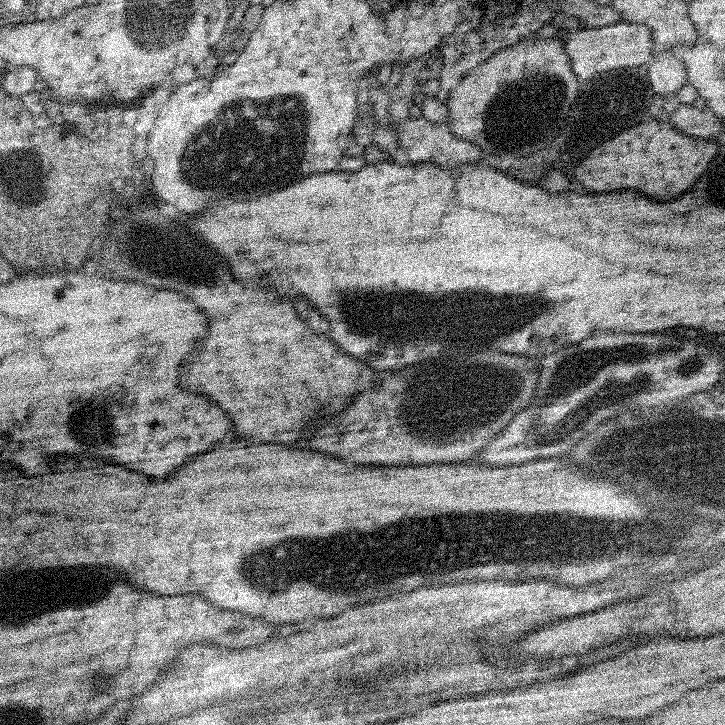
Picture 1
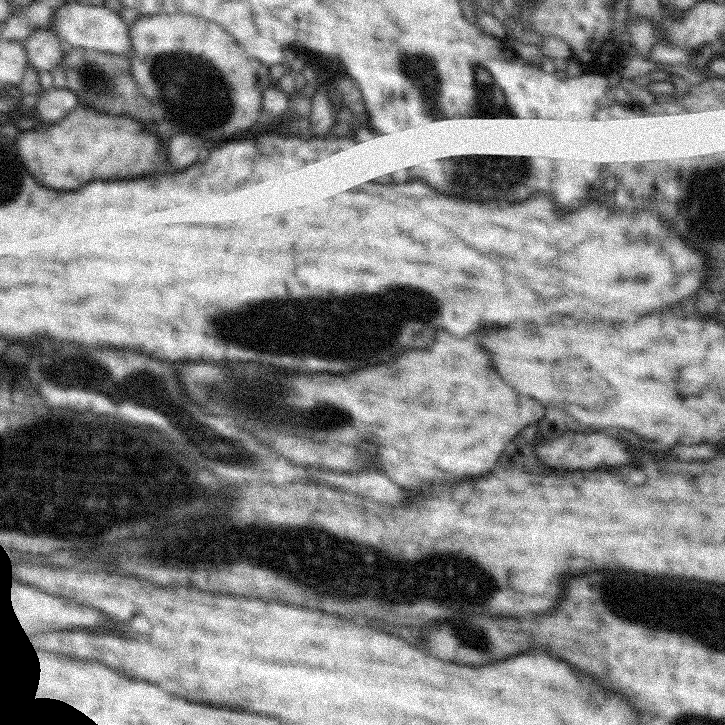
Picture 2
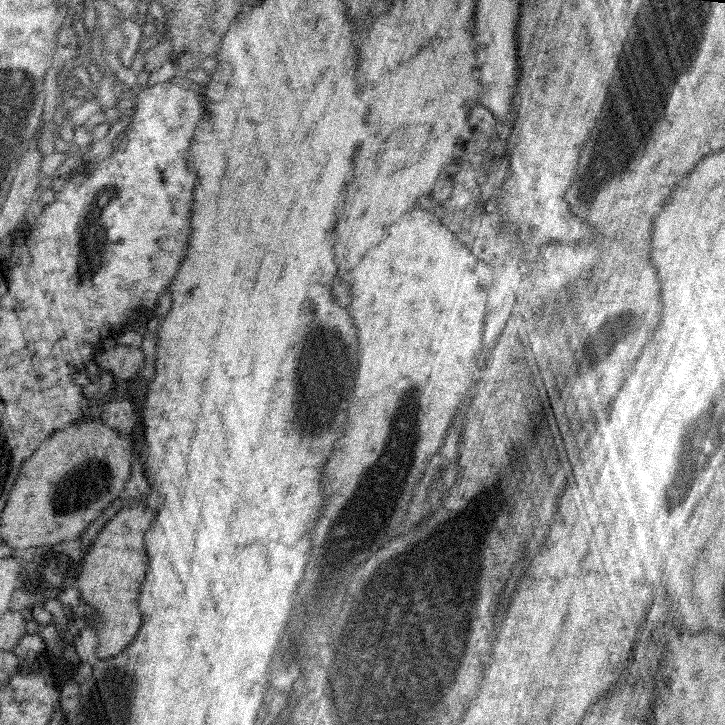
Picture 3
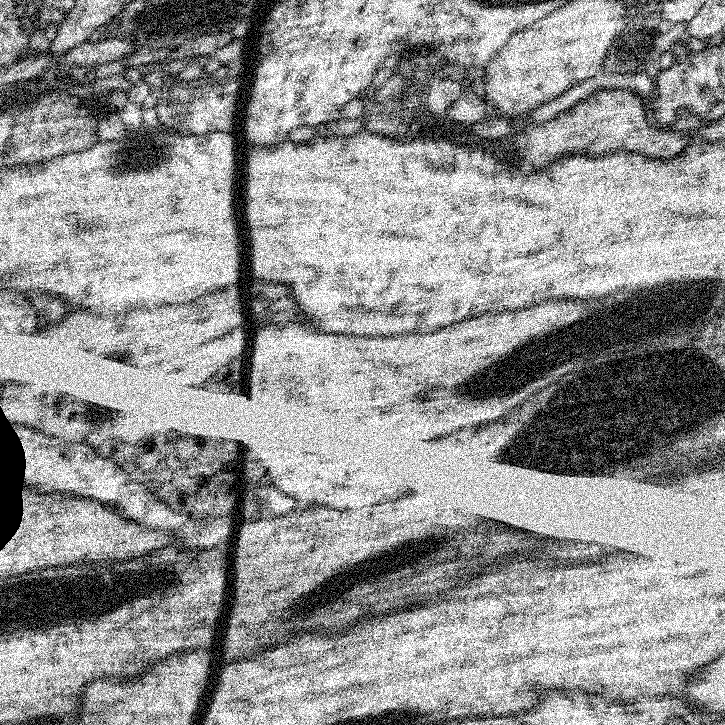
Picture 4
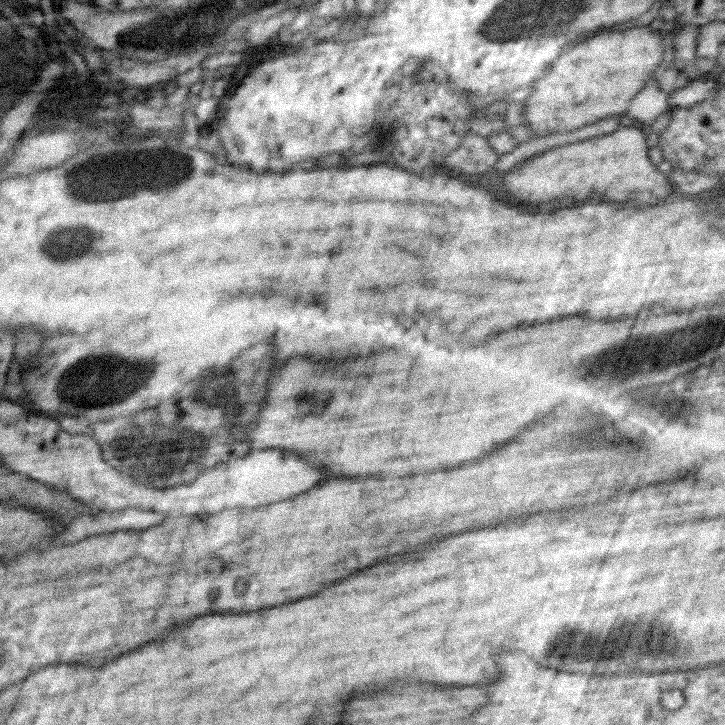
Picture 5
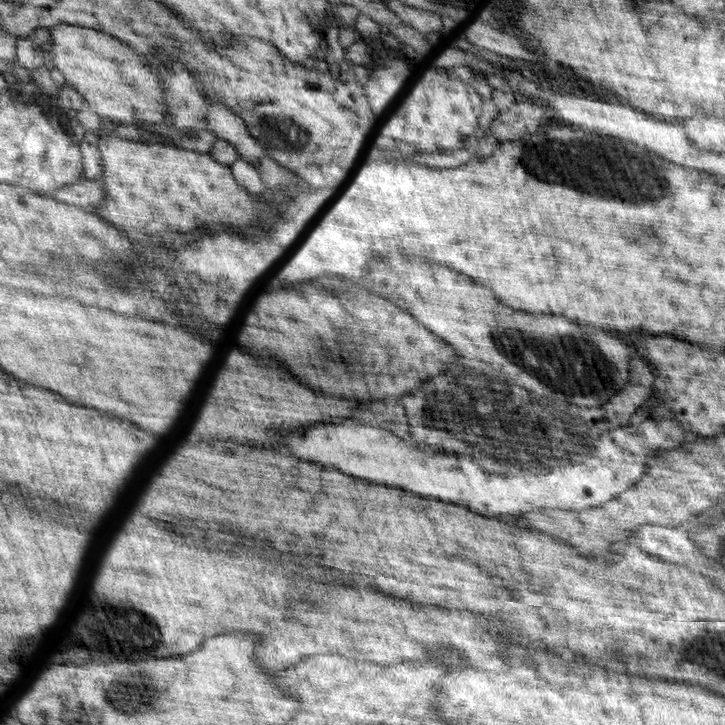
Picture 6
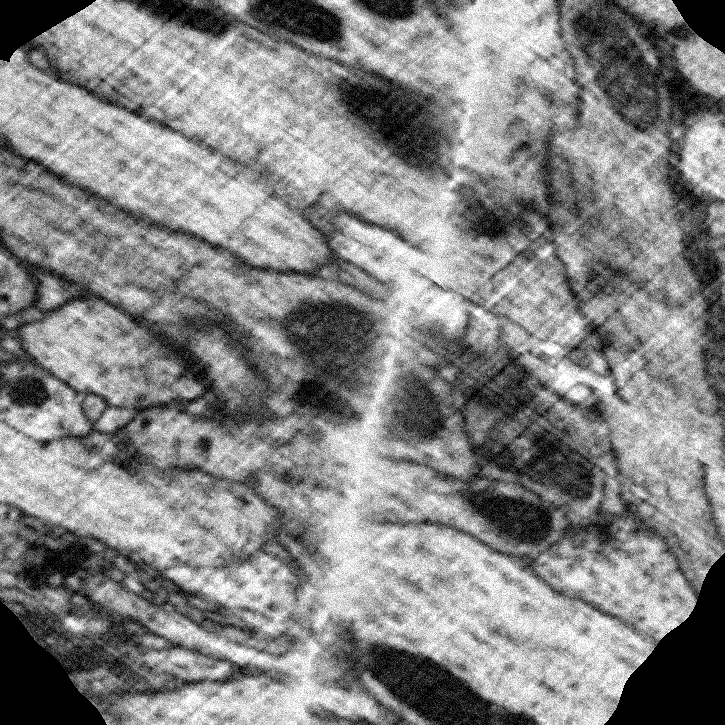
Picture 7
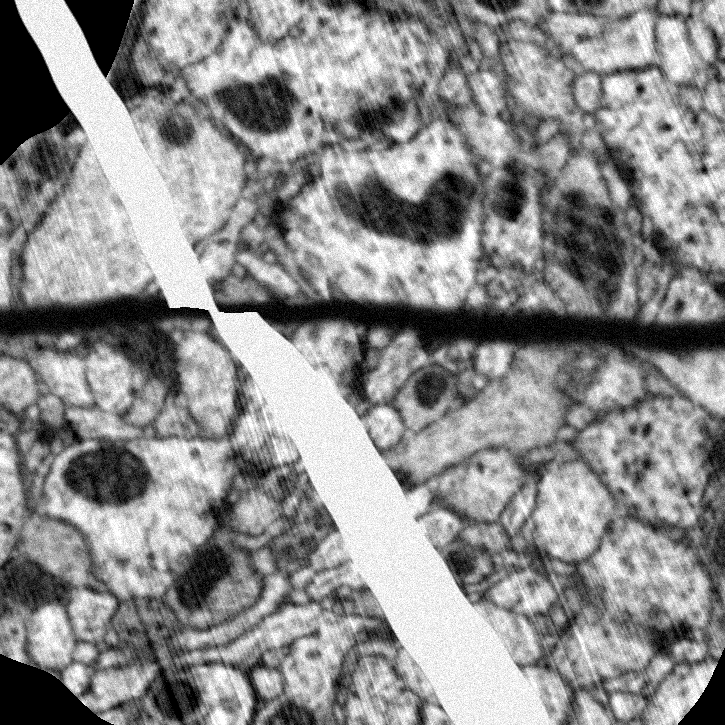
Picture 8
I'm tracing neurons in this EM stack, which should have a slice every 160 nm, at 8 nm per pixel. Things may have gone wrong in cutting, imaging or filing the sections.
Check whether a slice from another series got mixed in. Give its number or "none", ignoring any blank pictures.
8

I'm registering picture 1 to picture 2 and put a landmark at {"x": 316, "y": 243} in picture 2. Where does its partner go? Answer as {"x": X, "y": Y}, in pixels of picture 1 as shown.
{"x": 410, "y": 232}

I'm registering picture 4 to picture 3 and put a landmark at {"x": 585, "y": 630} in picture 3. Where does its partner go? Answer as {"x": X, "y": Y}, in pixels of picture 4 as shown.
{"x": 570, "y": 654}

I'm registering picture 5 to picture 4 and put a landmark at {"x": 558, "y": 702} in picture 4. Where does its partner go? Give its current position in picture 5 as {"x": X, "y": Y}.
{"x": 560, "y": 678}

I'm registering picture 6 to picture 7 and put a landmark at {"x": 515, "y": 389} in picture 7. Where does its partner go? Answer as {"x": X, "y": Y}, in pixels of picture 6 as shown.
{"x": 464, "y": 448}

